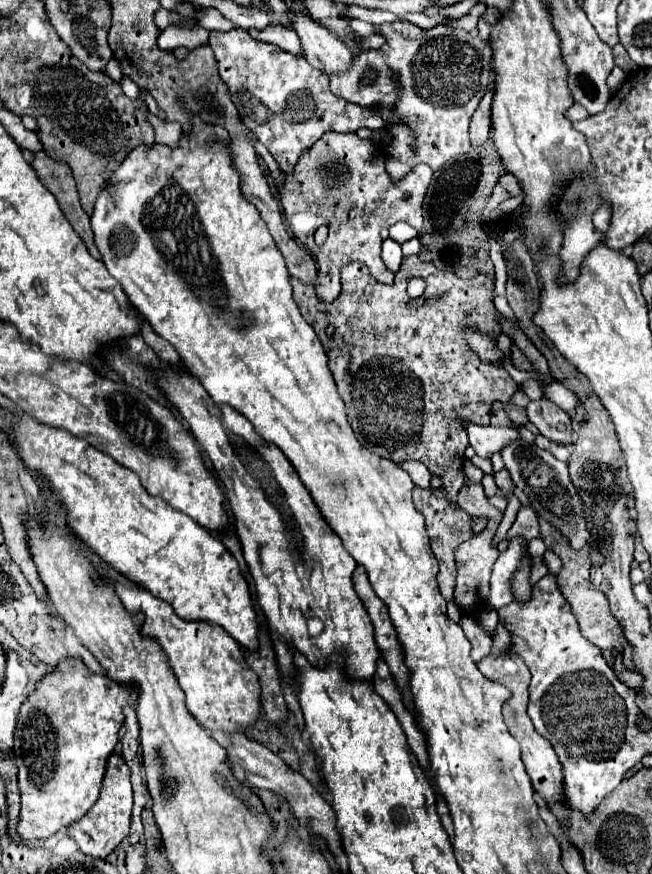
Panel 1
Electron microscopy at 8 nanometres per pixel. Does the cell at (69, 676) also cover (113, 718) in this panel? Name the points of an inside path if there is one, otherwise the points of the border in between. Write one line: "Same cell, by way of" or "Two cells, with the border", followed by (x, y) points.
Same cell, by way of (115, 710)

